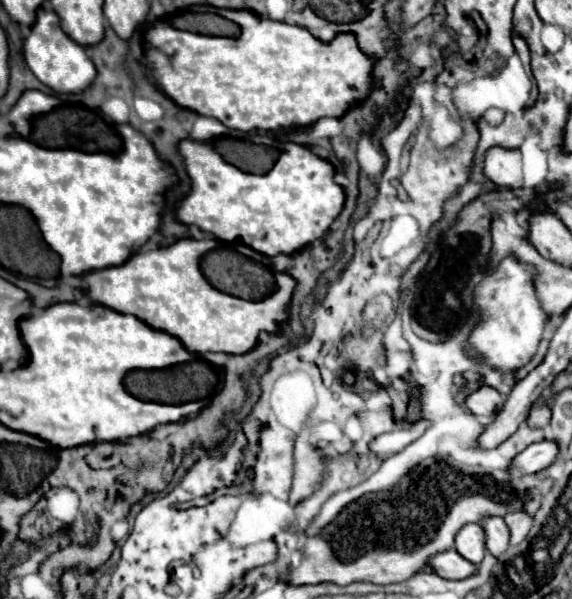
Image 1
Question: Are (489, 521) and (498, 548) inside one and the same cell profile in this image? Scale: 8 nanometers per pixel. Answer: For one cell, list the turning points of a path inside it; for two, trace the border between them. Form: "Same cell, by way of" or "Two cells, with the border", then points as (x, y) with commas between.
Same cell, by way of (495, 535)

